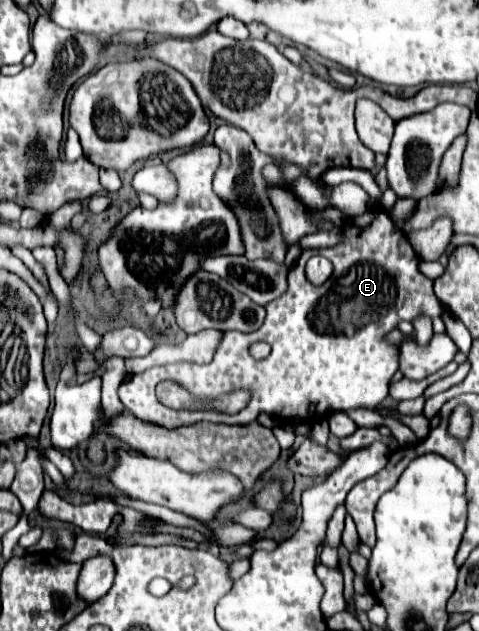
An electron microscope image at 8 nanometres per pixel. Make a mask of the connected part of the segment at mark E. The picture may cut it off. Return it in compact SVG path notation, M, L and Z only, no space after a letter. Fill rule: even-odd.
M368 211L362 217L354 217L350 223L344 225L344 243L332 247L332 249L306 249L296 265L290 267L288 273L288 289L282 297L276 301L270 301L266 305L266 321L258 331L252 333L240 333L240 331L228 331L224 333L224 339L212 359L210 365L196 365L196 363L174 363L164 367L152 367L144 373L138 373L130 377L126 383L118 387L118 395L124 403L124 407L134 413L140 419L160 423L168 429L196 423L196 421L220 421L220 423L248 423L258 417L260 411L266 411L268 415L276 419L288 419L294 415L310 413L312 417L322 417L326 411L346 411L354 407L366 407L374 409L382 403L382 399L388 395L388 385L392 375L398 371L398 347L380 341L388 331L398 327L400 321L412 321L418 315L430 315L438 317L442 315L442 307L438 305L438 299L432 291L432 281L424 277L418 269L418 257L408 243L406 235L400 233L400 229L394 227L390 221L390 215L386 211ZM312 255L322 255L334 263L334 275L324 285L316 287L312 285L304 275L304 265ZM262 341L272 347L270 355L264 359L254 359L250 355L250 345ZM160 379L212 379L212 393L224 395L232 393L236 389L250 391L250 401L246 409L242 409L236 415L226 413L198 413L198 411L176 411L170 407L164 407L156 399L156 385Z

